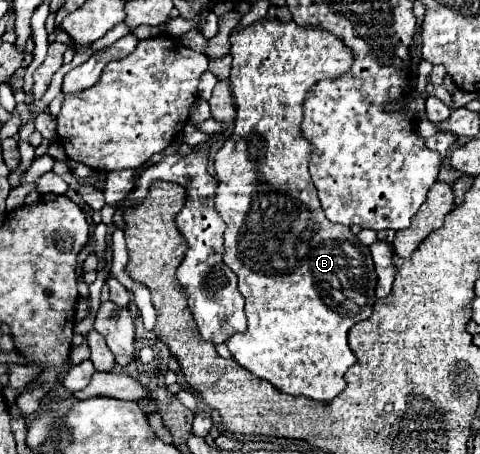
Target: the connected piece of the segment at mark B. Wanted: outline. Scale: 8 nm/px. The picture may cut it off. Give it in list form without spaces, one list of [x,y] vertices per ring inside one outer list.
[[[264,17],[240,31],[236,31],[232,37],[232,71],[230,71],[230,87],[232,87],[232,97],[234,97],[234,107],[236,107],[236,119],[234,119],[234,127],[230,137],[226,139],[224,147],[214,155],[214,167],[216,167],[216,175],[220,179],[218,183],[218,191],[216,191],[216,211],[220,213],[220,217],[226,223],[226,231],[224,231],[224,263],[236,273],[238,277],[238,289],[246,299],[246,317],[248,317],[248,327],[246,333],[238,333],[234,335],[230,341],[226,341],[232,357],[252,375],[270,381],[276,389],[280,389],[282,393],[290,393],[290,395],[304,395],[308,399],[314,401],[332,401],[344,387],[344,373],[348,371],[348,367],[352,367],[356,363],[354,353],[348,347],[348,329],[352,325],[356,325],[358,321],[364,321],[370,313],[372,313],[372,305],[376,303],[376,271],[374,271],[374,263],[370,257],[370,249],[362,243],[358,243],[358,237],[350,233],[348,227],[338,225],[338,223],[330,223],[324,217],[324,211],[320,207],[318,195],[316,195],[316,187],[310,179],[308,173],[308,159],[310,159],[310,143],[302,137],[300,131],[300,123],[302,123],[302,101],[306,91],[324,77],[340,77],[344,75],[352,61],[354,55],[352,51],[342,45],[340,39],[336,39],[334,35],[318,29],[318,27],[298,27],[294,21],[280,21],[280,19],[270,19]]]

